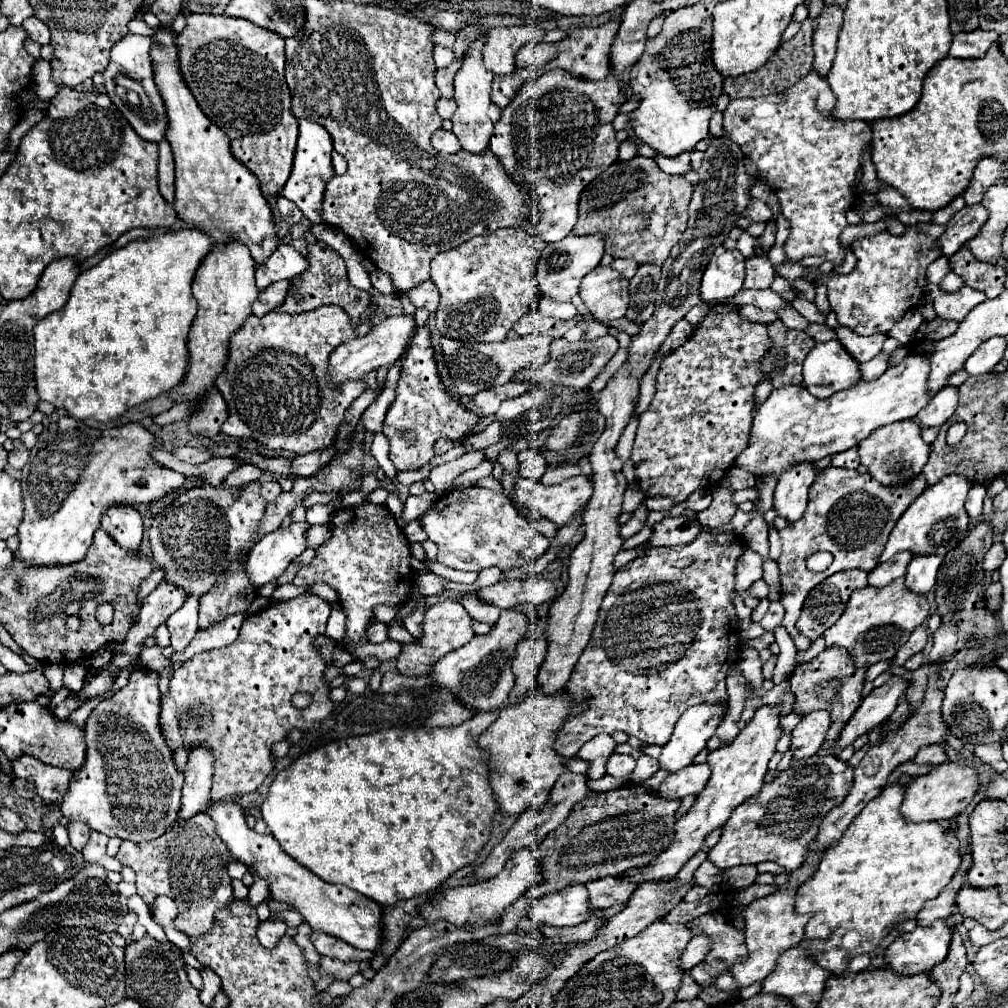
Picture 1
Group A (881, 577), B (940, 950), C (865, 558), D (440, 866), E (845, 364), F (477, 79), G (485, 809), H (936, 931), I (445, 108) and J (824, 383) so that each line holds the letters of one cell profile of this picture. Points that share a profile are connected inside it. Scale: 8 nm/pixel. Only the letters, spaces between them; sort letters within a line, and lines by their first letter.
A
B H
C
D G
E J
F
I

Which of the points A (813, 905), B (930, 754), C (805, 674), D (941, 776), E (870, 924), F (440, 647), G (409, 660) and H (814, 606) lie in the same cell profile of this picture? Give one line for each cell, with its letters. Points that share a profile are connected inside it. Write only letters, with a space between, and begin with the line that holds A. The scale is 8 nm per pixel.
A E
B
C
D
F G
H

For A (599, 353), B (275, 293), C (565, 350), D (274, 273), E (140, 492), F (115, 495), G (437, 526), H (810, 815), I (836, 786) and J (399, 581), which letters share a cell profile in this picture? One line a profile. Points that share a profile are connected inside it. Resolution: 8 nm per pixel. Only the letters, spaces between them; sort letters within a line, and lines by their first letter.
A C
B
D
E F
G
H I
J

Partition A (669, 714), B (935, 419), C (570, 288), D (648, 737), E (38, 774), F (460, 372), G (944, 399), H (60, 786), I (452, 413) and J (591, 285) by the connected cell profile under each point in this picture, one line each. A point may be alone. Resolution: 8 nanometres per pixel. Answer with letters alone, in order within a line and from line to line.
A D
B G
C
E H
F
I
J

